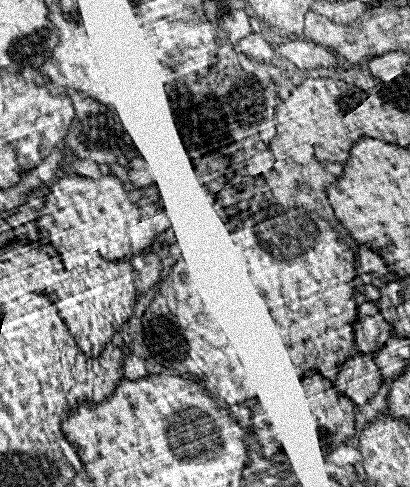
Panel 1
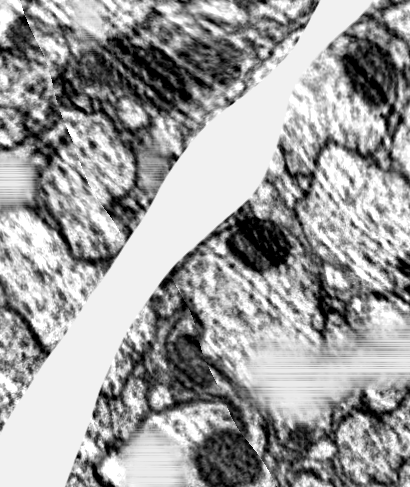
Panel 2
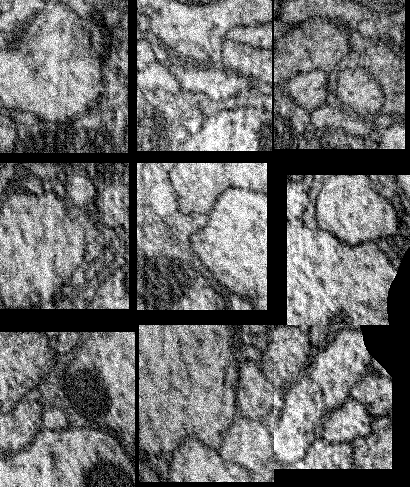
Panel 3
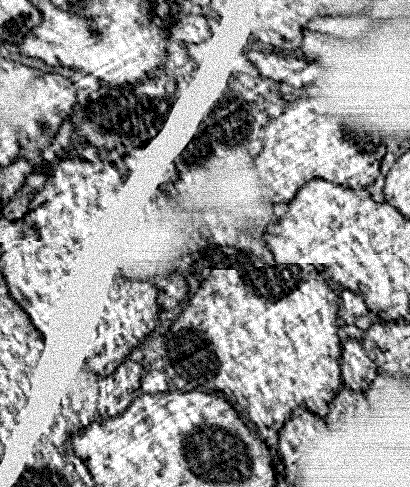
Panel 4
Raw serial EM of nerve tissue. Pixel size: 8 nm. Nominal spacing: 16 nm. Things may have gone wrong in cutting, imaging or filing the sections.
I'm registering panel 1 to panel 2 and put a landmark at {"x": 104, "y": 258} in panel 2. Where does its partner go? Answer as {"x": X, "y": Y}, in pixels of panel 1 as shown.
{"x": 127, "y": 257}

